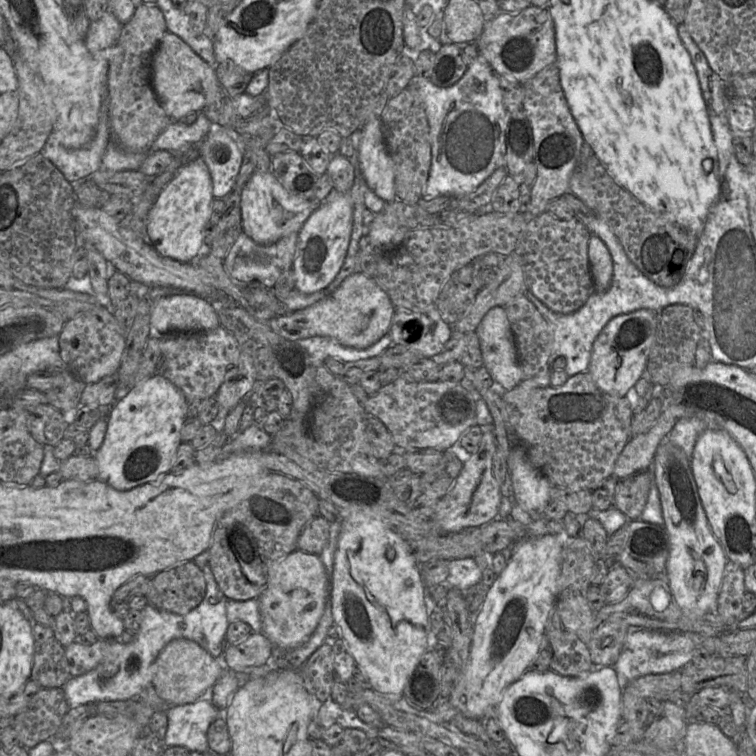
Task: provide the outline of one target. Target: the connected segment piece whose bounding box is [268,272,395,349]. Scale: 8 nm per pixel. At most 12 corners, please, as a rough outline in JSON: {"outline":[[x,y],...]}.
{"outline":[[355,272],[330,295],[268,321],[291,340],[329,337],[364,349],[395,307]]}

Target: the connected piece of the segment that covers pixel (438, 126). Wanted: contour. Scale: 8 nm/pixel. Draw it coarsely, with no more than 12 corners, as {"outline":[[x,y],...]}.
{"outline":[[480,52],[454,85],[415,75],[431,168],[423,197],[505,167],[508,113]]}

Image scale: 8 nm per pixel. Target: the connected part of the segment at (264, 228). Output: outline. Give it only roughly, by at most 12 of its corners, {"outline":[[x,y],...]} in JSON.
{"outline":[[254,171],[241,194],[244,234],[262,245],[301,230],[322,202]]}

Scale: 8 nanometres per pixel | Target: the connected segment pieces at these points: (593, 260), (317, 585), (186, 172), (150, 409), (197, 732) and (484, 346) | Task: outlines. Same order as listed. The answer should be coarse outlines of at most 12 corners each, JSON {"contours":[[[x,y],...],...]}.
{"contours":[[[593,234],[588,259],[595,291],[607,291],[613,261],[605,243]],[[296,549],[258,597],[262,632],[293,649],[316,629],[330,577]],[[200,143],[149,211],[147,241],[180,262],[204,252],[214,201]],[[152,375],[109,409],[94,459],[119,491],[169,473],[184,394]],[[207,690],[193,703],[168,705],[165,748],[206,755],[217,709]],[[505,307],[491,308],[476,335],[492,389],[523,373]]]}

